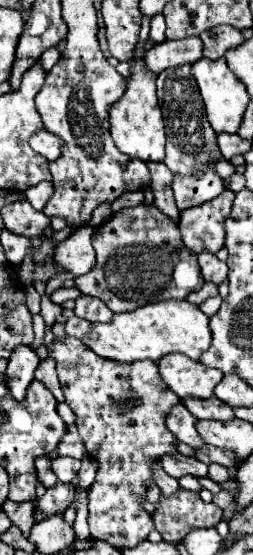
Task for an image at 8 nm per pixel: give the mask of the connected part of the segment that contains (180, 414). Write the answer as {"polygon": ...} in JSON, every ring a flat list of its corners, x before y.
{"polygon":[[178,403,178,405,172,409,172,413,168,413,166,425,168,425,168,429,176,435,178,441,188,443,188,445,194,447,194,449,200,449,200,447,206,445,204,439,202,439,202,437,198,435,198,431,196,431,196,417,186,411,184,403]]}

